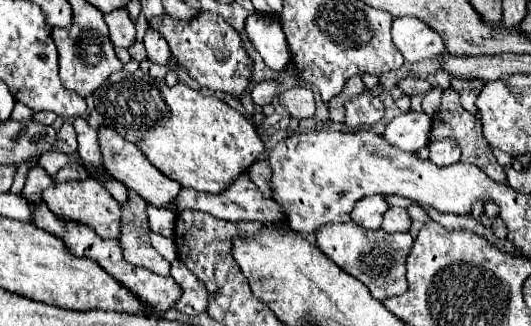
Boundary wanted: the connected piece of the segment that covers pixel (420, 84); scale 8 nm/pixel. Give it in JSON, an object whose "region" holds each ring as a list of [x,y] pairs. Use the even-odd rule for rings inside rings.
{"region":[[[411,77],[399,81],[399,87],[401,87],[409,97],[411,97],[411,95],[419,95],[419,93],[427,93],[427,91],[431,89],[431,85],[429,85],[425,79],[411,79]]]}

